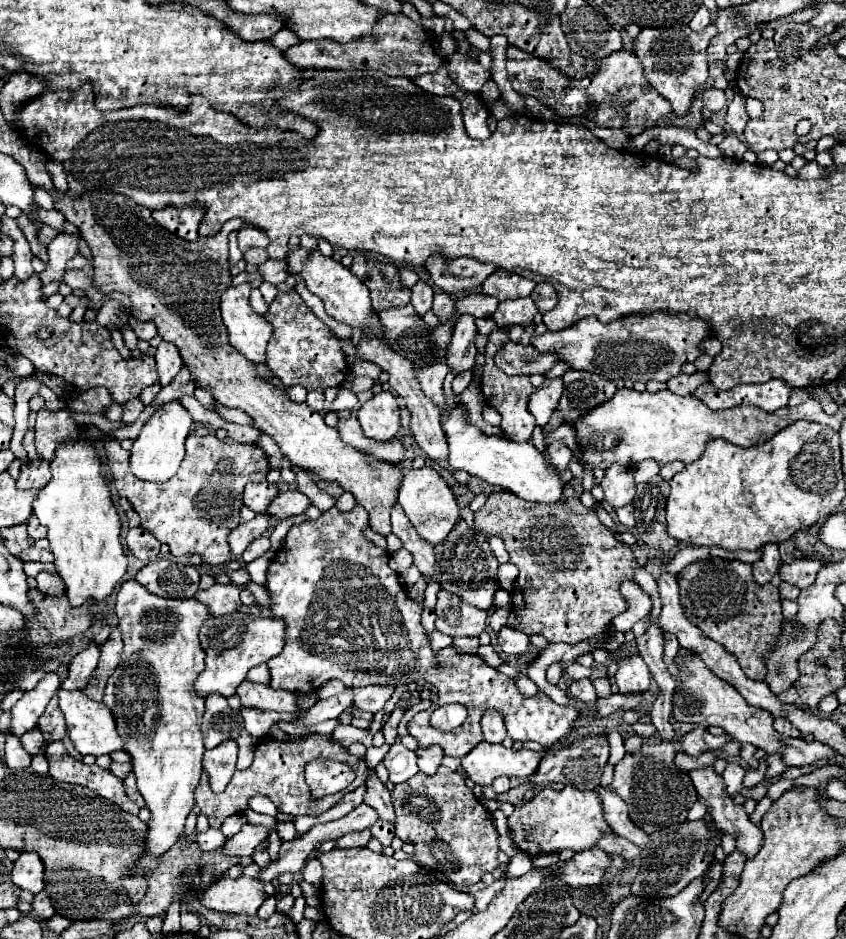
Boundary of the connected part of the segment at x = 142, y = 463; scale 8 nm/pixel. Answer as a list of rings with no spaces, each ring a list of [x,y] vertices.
[[[175,400],[163,404],[145,422],[145,426],[141,428],[141,434],[133,440],[133,448],[129,452],[131,454],[129,466],[133,476],[149,482],[165,482],[173,478],[173,474],[177,474],[179,464],[185,456],[185,438],[189,434],[189,424],[193,424],[193,420],[181,404],[175,404]]]

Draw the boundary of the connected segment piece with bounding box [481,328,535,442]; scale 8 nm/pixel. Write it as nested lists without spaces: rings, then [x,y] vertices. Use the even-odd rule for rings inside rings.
[[[499,328],[495,330],[491,336],[489,336],[489,342],[487,342],[487,348],[485,348],[485,368],[483,368],[483,378],[481,378],[481,392],[485,396],[485,402],[489,406],[493,406],[501,416],[501,432],[503,432],[503,438],[509,438],[513,442],[529,442],[531,440],[531,434],[535,430],[535,422],[533,422],[533,416],[529,414],[527,410],[527,402],[529,402],[529,394],[535,390],[529,382],[527,376],[507,376],[505,372],[501,372],[495,362],[493,362],[493,356],[497,354],[497,350],[507,342],[507,330]]]

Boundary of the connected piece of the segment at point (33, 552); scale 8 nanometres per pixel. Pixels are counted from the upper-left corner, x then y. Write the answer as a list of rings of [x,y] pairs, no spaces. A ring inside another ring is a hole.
[[[31,546],[29,550],[23,550],[21,554],[17,554],[17,558],[23,562],[53,562],[53,554],[49,550],[39,550],[35,546]]]

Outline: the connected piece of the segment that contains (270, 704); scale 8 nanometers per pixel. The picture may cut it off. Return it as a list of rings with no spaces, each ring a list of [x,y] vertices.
[[[243,682],[237,688],[243,706],[257,710],[275,710],[275,712],[297,712],[297,694],[285,690],[273,690],[265,684]]]

